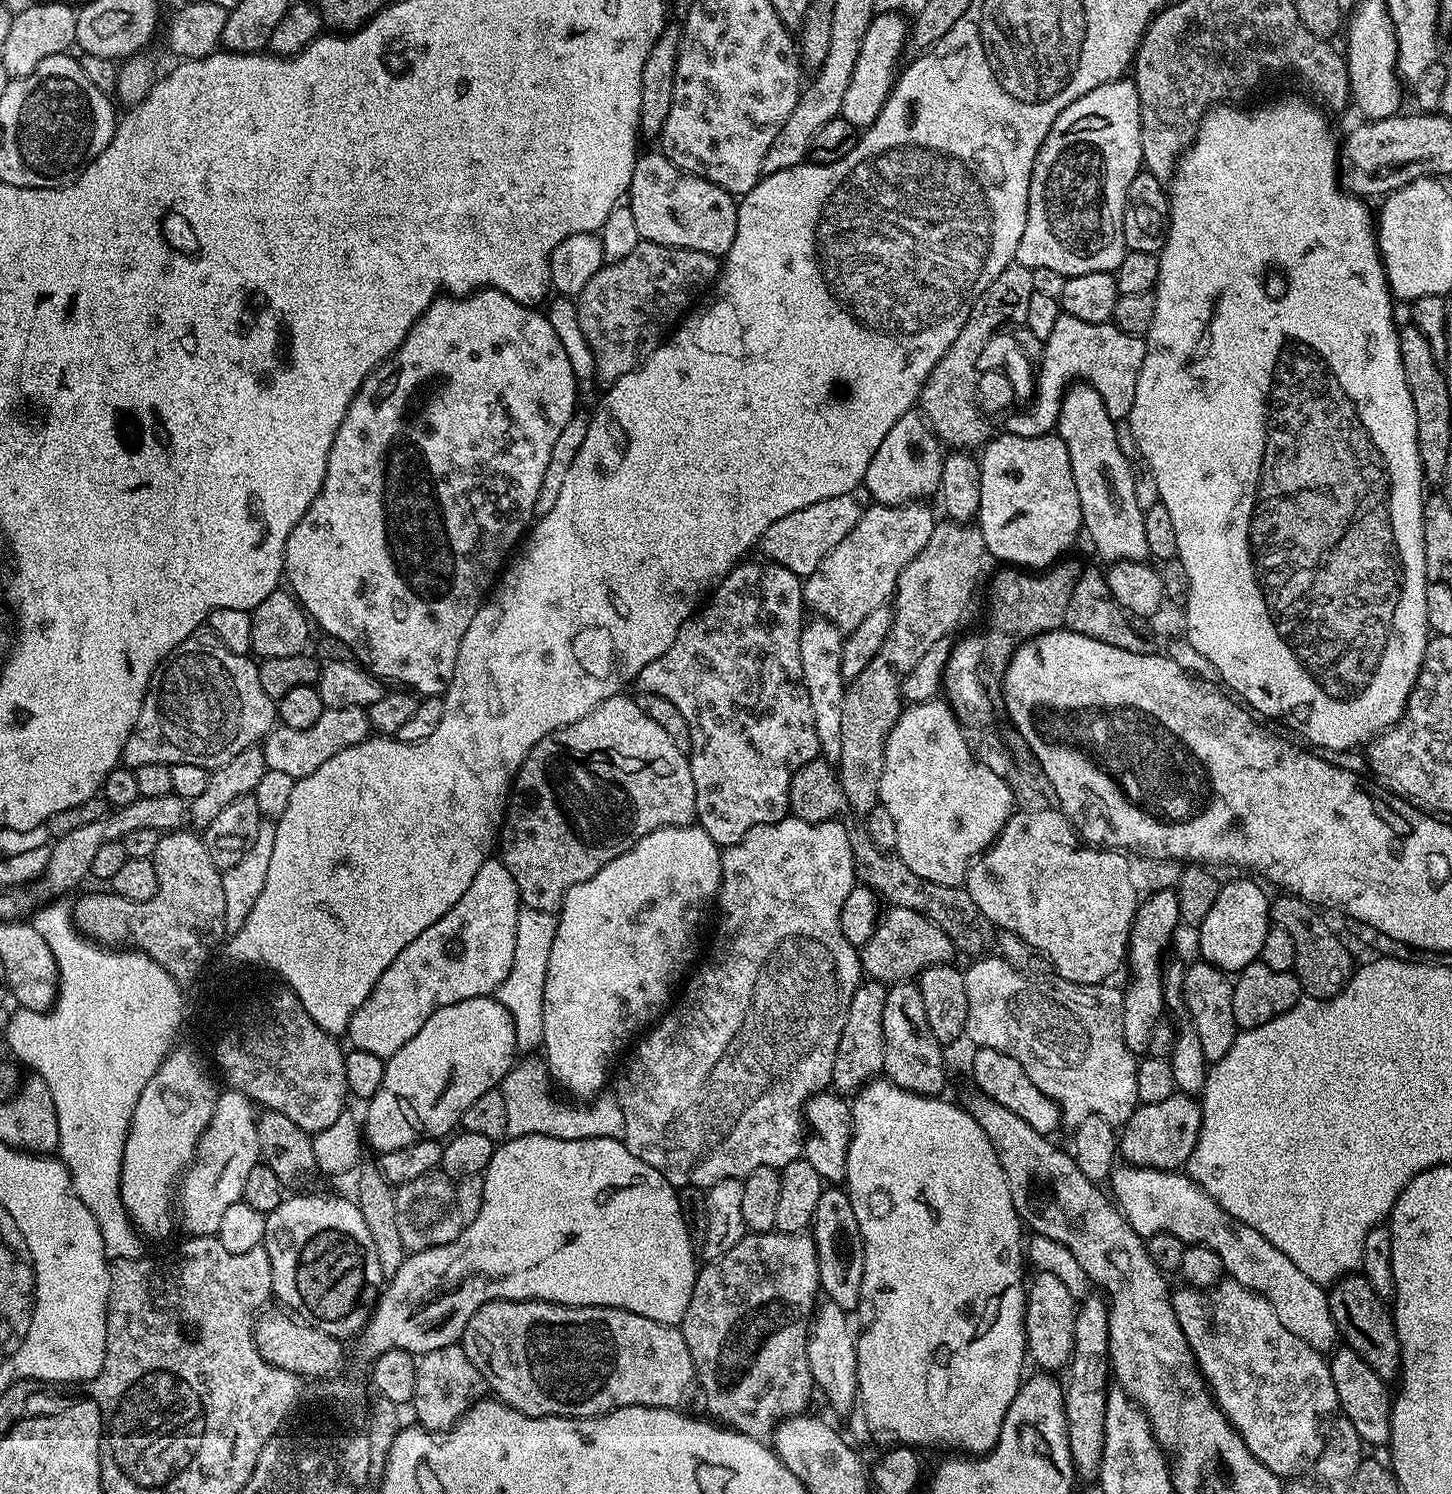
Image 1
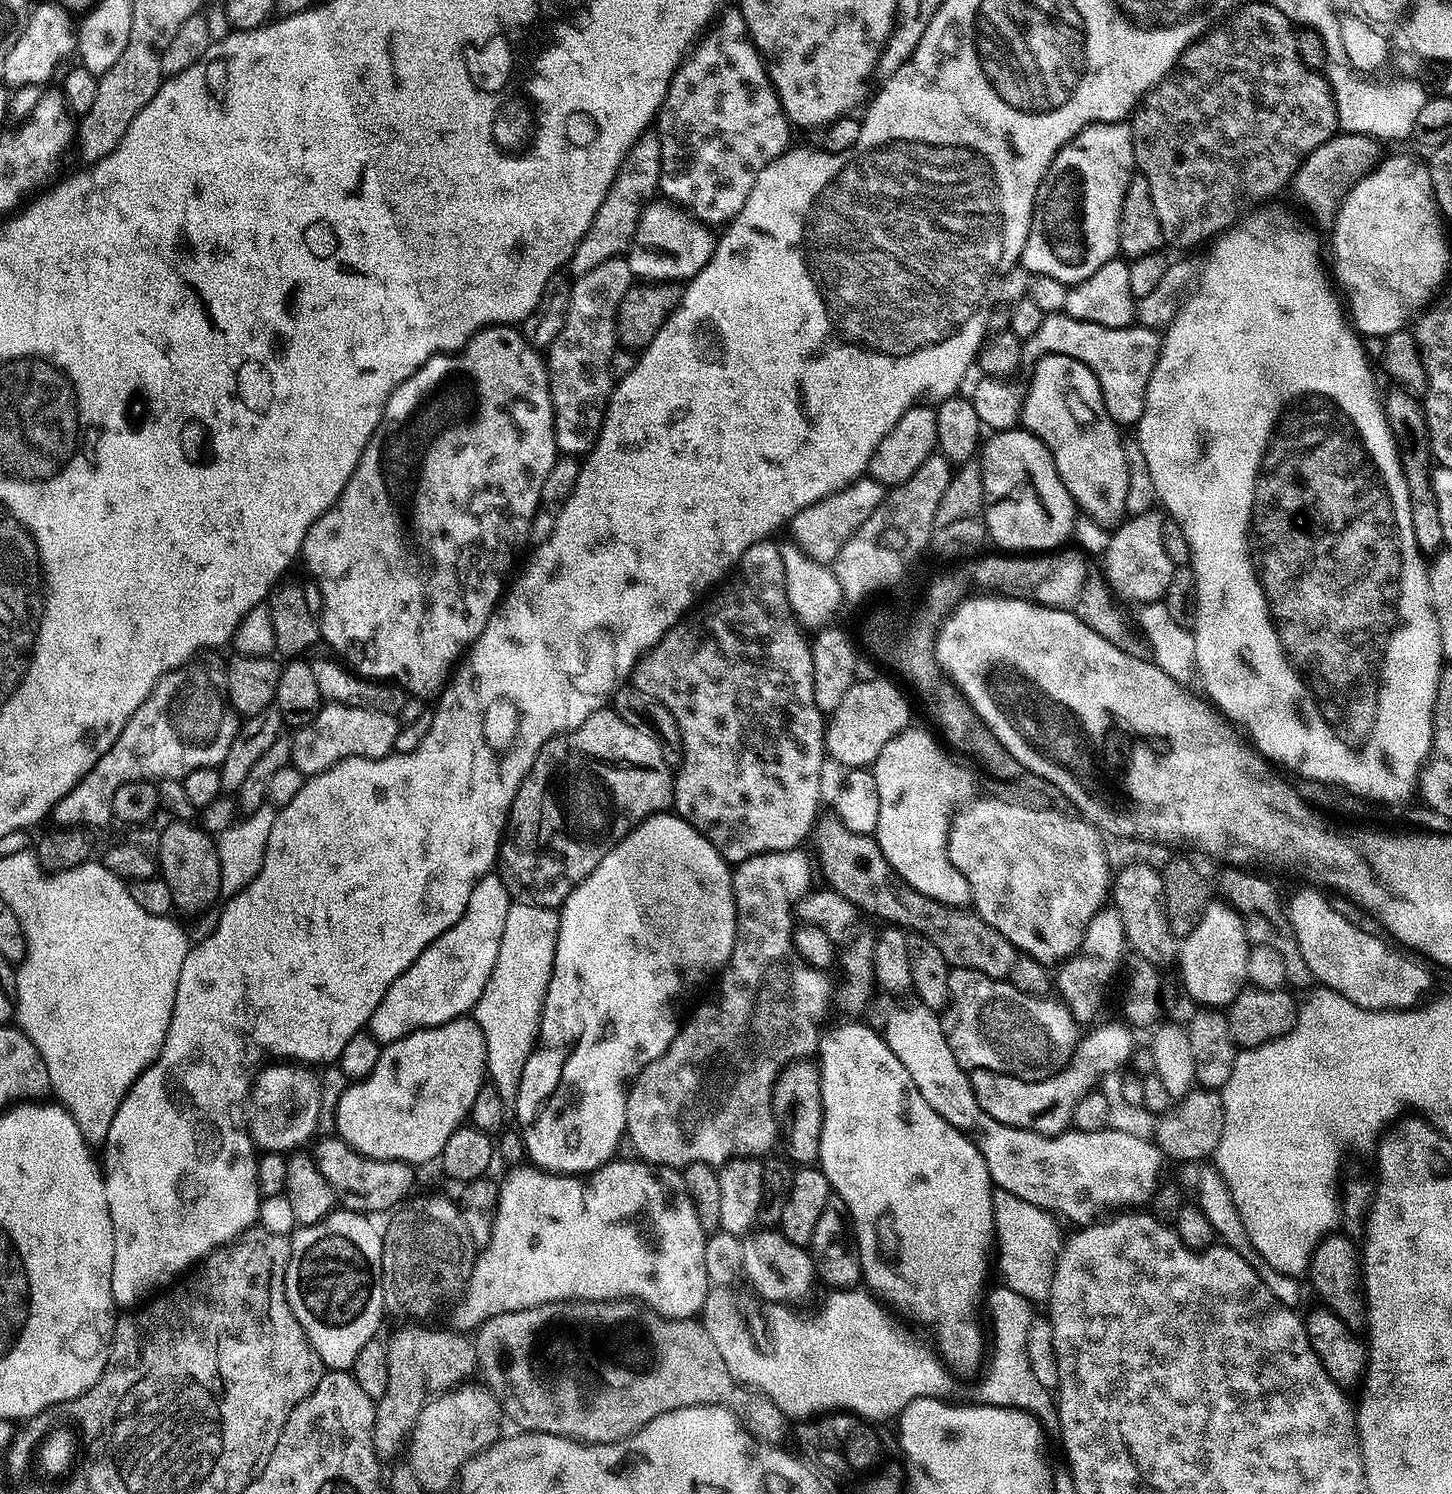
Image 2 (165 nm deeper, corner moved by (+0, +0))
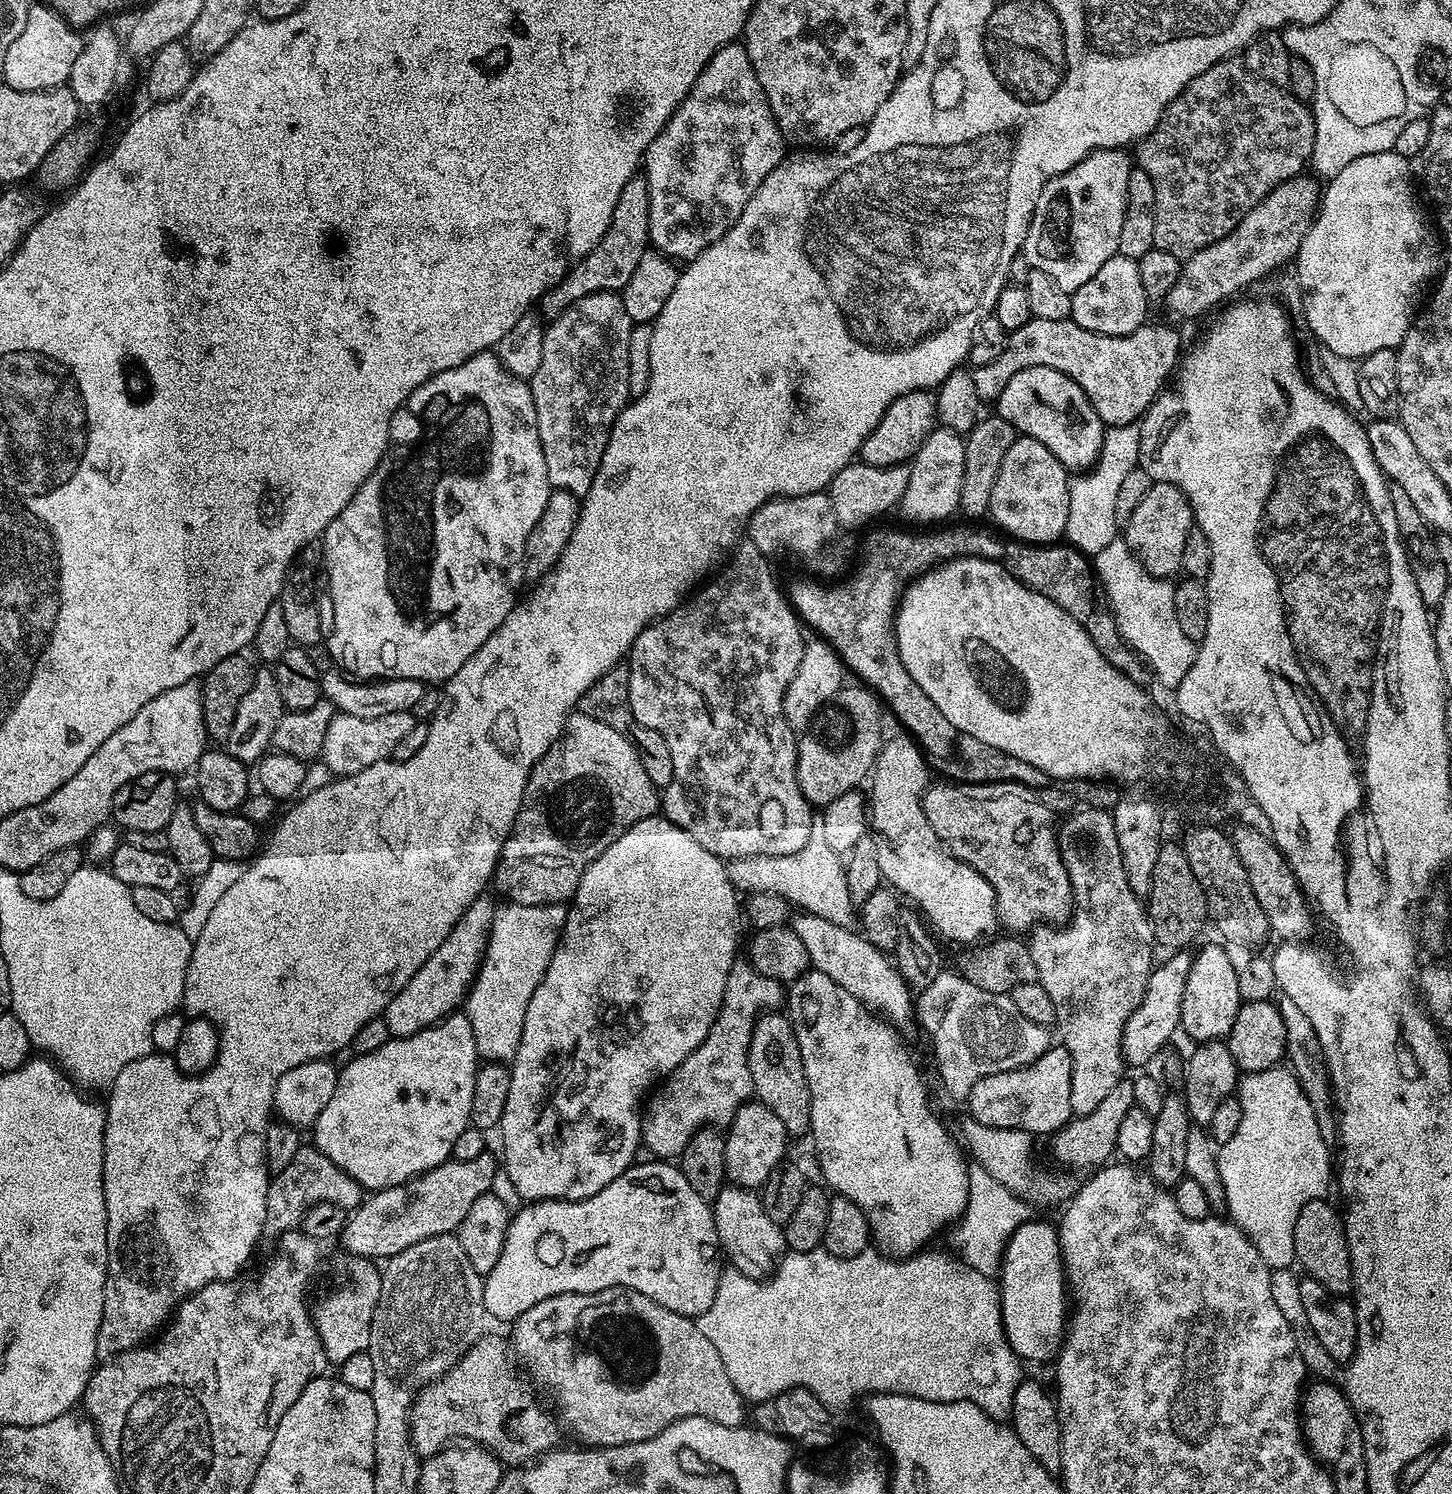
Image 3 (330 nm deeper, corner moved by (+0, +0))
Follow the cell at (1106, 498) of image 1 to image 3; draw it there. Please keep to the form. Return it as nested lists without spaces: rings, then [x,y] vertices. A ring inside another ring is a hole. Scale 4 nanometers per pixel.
[[[1050,366],[1018,370],[1018,374],[1006,382],[1000,397],[994,401],[994,408],[1002,419],[1016,427],[1019,435],[1042,442],[1042,446],[1069,470],[1091,468],[1102,450],[1106,425],[1098,418],[1094,406],[1090,406],[1082,386],[1062,374],[1062,370]]]

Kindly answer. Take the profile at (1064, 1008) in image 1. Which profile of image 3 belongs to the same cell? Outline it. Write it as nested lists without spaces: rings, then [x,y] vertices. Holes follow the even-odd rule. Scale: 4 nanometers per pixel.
[[[956,970],[940,971],[938,978],[934,978],[930,986],[919,989],[914,1005],[919,1031],[924,1031],[932,1043],[932,1056],[936,1059],[940,1084],[960,1102],[967,1101],[970,1090],[974,1090],[974,1082],[982,1082],[982,1078],[990,1078],[990,1074],[1002,1074],[1030,1066],[1038,1058],[1042,1058],[1050,1047],[1049,1029],[1023,1017],[1018,1006],[1014,1006],[1011,995],[990,994],[990,990],[981,990],[974,986],[974,982],[966,982],[966,978]]]

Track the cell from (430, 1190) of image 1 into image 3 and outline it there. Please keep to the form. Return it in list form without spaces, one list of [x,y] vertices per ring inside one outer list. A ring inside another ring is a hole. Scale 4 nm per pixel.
[[[448,1232],[438,1234],[436,1237],[423,1238],[416,1245],[407,1246],[401,1253],[396,1253],[386,1260],[380,1274],[380,1293],[378,1294],[378,1302],[374,1310],[374,1318],[370,1322],[370,1342],[366,1349],[370,1354],[370,1359],[374,1362],[374,1386],[372,1387],[371,1394],[372,1401],[374,1402],[374,1414],[376,1415],[376,1430],[382,1431],[385,1434],[398,1434],[402,1430],[408,1429],[410,1409],[415,1404],[417,1396],[429,1384],[436,1383],[451,1368],[455,1368],[465,1354],[476,1345],[476,1341],[480,1339],[485,1331],[484,1320],[486,1321],[486,1313],[484,1311],[484,1281],[481,1273],[476,1272],[474,1266],[470,1266],[470,1260],[466,1258],[466,1252],[462,1250],[462,1242],[455,1234]]]

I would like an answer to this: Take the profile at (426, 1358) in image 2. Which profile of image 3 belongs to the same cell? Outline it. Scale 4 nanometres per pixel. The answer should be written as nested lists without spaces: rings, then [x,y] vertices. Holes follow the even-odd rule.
[[[481,1335],[471,1350],[465,1354],[455,1368],[441,1376],[434,1384],[429,1384],[416,1398],[410,1409],[408,1429],[412,1435],[412,1445],[416,1455],[427,1458],[438,1454],[453,1442],[479,1442],[497,1456],[505,1466],[523,1466],[553,1451],[559,1444],[562,1432],[553,1415],[542,1410],[534,1394],[533,1387],[520,1380],[521,1373],[517,1361],[510,1351],[507,1339],[500,1336]]]

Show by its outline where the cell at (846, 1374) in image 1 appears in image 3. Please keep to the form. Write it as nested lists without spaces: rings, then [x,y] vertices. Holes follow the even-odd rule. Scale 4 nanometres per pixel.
[[[725,1186],[718,1194],[718,1198],[711,1201],[711,1206],[714,1226],[716,1227],[716,1233],[720,1239],[720,1247],[727,1263],[731,1267],[737,1268],[742,1274],[746,1274],[755,1280],[763,1280],[771,1276],[776,1271],[786,1252],[784,1229],[777,1221],[770,1218],[770,1214],[766,1214],[764,1204],[760,1200],[759,1195],[751,1188]]]

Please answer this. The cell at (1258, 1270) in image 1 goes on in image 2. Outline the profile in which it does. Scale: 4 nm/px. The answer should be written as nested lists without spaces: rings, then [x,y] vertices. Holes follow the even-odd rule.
[[[918,1004],[915,1007],[894,1012],[889,1016],[886,1028],[882,1030],[884,1040],[902,1062],[902,1066],[906,1066],[910,1078],[914,1078],[914,1086],[918,1086],[922,1098],[926,1098],[926,1102],[930,1102],[930,1106],[938,1110],[942,1118],[946,1118],[946,1122],[950,1122],[976,1143],[976,1149],[982,1154],[986,1170],[996,1188],[1006,1190],[1014,1194],[1014,1198],[1022,1198],[1022,1202],[1030,1202],[1057,1217],[1065,1216],[1070,1223],[1076,1224],[1072,1226],[1087,1226],[1099,1221],[1107,1213],[1104,1212],[1107,1208],[1136,1210],[1151,1201],[1161,1187],[1160,1167],[1166,1164],[1166,1157],[1149,1137],[1147,1140],[1144,1136],[1123,1132],[1115,1126],[1097,1132],[1069,1130],[1059,1132],[1056,1136],[1043,1136],[1030,1130],[1006,1126],[998,1122],[998,1118],[990,1118],[990,1114],[986,1114],[986,1110],[978,1106],[978,1098],[974,1098],[969,1073],[960,1065],[958,1058],[954,1058],[954,1050],[950,1048],[941,1017],[924,1005]]]

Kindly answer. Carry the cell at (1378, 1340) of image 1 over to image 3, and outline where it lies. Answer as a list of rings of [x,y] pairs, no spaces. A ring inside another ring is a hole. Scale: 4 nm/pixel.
[[[1327,1199],[1311,1200],[1298,1210],[1298,1222],[1294,1222],[1294,1250],[1296,1264],[1304,1267],[1311,1279],[1322,1282],[1326,1290],[1336,1296],[1347,1297],[1352,1292],[1352,1263],[1344,1233],[1344,1222],[1339,1211],[1328,1205]]]

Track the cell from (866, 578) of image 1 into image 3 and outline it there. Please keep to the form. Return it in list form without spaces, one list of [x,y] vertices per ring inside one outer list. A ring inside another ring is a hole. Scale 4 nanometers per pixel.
[[[943,426],[933,428],[932,433],[926,438],[926,442],[922,442],[922,446],[910,461],[910,482],[906,482],[906,494],[902,494],[898,512],[901,512],[906,519],[913,520],[916,523],[913,525],[916,526],[936,526],[952,518],[947,518],[947,516],[957,515],[960,495],[962,494],[962,474],[965,466],[964,436]]]

